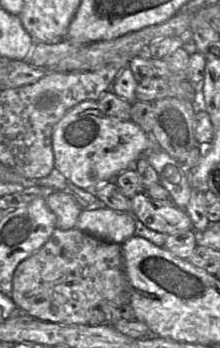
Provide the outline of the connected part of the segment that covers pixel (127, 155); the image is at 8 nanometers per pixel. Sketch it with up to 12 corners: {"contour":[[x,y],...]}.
{"contour":[[93,100],[52,133],[54,168],[89,191],[157,148]]}

